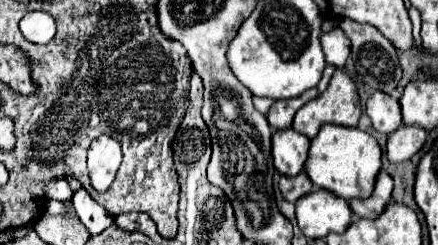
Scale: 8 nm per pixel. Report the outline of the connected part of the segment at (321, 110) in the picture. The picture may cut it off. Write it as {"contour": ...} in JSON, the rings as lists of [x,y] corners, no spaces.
{"contour":[[[335,70],[327,90],[297,110],[293,128],[307,138],[313,138],[325,122],[357,126],[359,116],[361,98],[355,82],[345,74],[345,70]]]}

